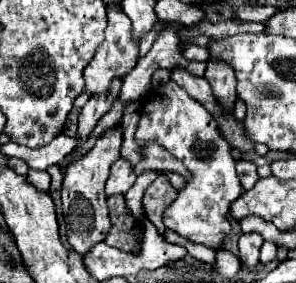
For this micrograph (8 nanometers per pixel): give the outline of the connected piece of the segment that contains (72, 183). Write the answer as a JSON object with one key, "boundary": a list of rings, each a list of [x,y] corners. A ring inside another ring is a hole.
{"boundary":[[[121,128],[107,130],[97,140],[95,148],[85,158],[81,158],[73,166],[69,166],[69,170],[65,172],[61,198],[63,198],[63,216],[65,216],[65,224],[67,224],[67,240],[69,240],[71,248],[79,254],[87,254],[95,244],[103,242],[109,228],[111,228],[109,210],[107,210],[107,196],[105,196],[103,188],[105,188],[105,180],[109,176],[111,164],[117,158],[121,158],[121,154],[119,154],[121,142],[123,142]]]}

